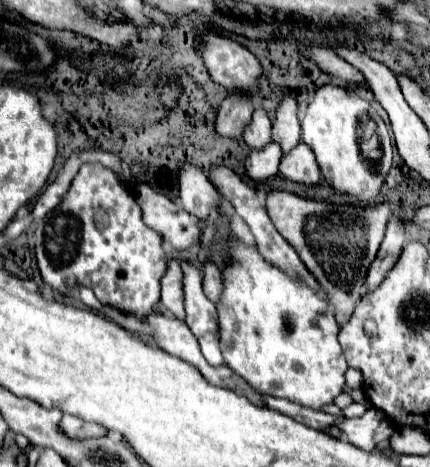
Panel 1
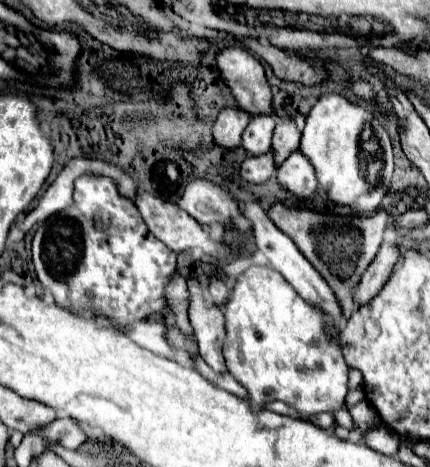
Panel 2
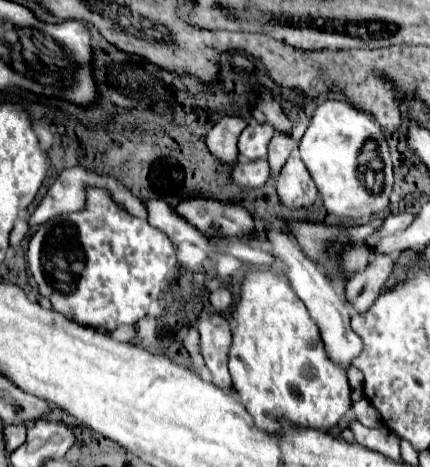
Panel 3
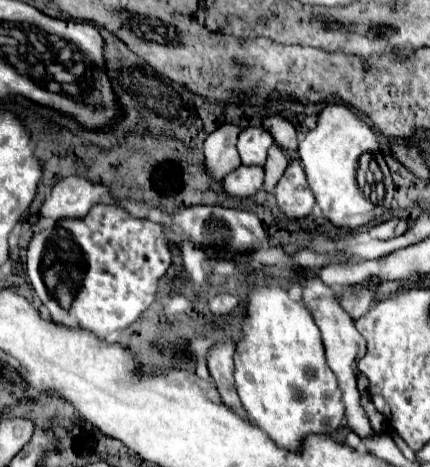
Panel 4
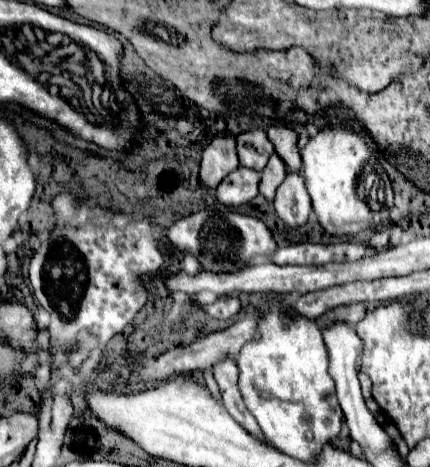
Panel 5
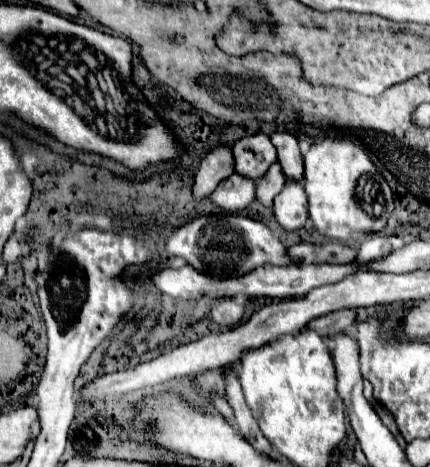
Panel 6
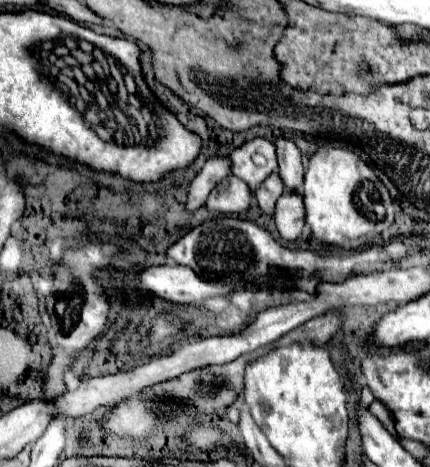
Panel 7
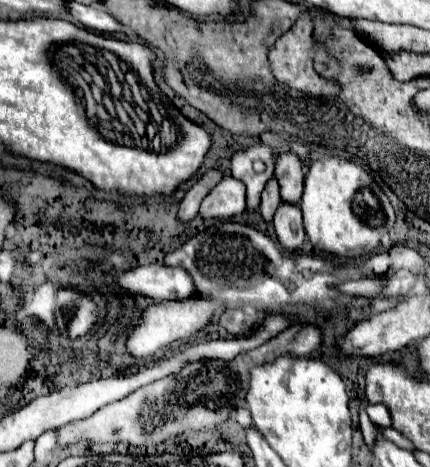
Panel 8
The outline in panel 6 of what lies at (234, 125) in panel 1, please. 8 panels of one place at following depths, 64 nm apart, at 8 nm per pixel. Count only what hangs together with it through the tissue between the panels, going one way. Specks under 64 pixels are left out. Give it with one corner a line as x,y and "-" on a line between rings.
228,146
210,150
194,176
194,186
192,186
194,200
208,198
210,192
232,172
234,172
234,158
232,158
232,150

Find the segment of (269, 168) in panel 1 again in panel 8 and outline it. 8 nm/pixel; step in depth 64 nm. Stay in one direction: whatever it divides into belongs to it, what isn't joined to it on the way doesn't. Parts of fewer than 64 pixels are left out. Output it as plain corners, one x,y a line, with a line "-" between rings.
224,176
220,184
208,192
208,196
202,200
200,216
202,218
232,218
242,214
246,208
246,188
240,184
240,180
232,176

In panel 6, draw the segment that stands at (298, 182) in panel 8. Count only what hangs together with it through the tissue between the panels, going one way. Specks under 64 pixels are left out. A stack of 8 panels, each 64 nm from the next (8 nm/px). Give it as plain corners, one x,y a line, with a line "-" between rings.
274,132
270,136
272,144
276,146
278,150
278,164
282,166
282,172
288,180
296,180
300,182
302,180
302,154
300,154
300,148
298,148
298,142
292,134
288,132

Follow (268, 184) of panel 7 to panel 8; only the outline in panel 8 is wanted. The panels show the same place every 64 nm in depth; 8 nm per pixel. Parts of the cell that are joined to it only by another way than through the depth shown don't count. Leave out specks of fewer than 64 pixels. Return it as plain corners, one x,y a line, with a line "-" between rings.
272,178
268,180
264,192
262,192
262,202
260,202
260,214
266,222
272,222
272,216
276,212
276,208
280,208
282,204
282,198
280,198
280,192
278,192
278,182

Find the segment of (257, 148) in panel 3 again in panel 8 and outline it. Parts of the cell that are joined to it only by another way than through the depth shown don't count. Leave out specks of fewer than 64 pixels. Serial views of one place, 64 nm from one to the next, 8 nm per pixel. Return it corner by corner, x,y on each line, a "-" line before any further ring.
250,146
232,156
232,176
246,184
246,210
258,210
264,184
274,174
274,158
268,146

